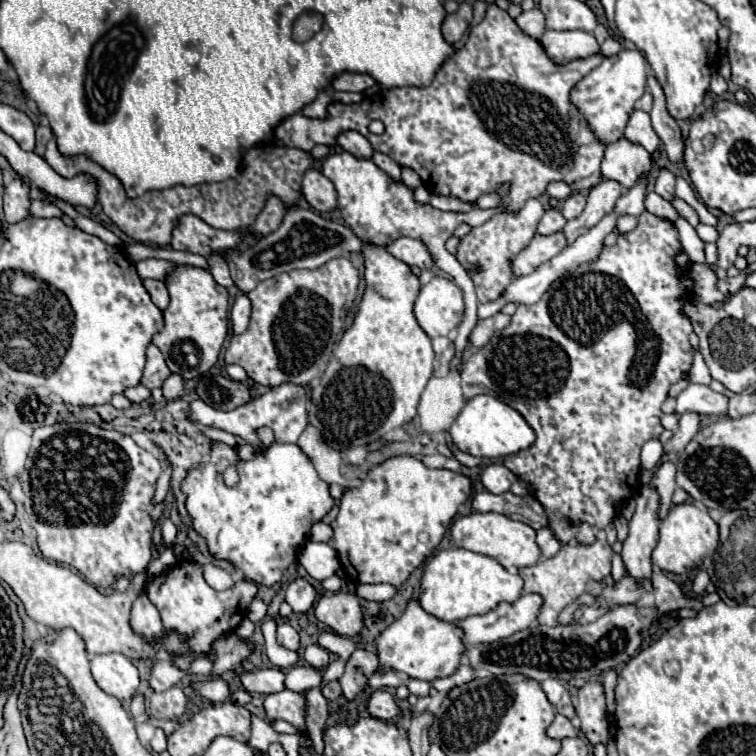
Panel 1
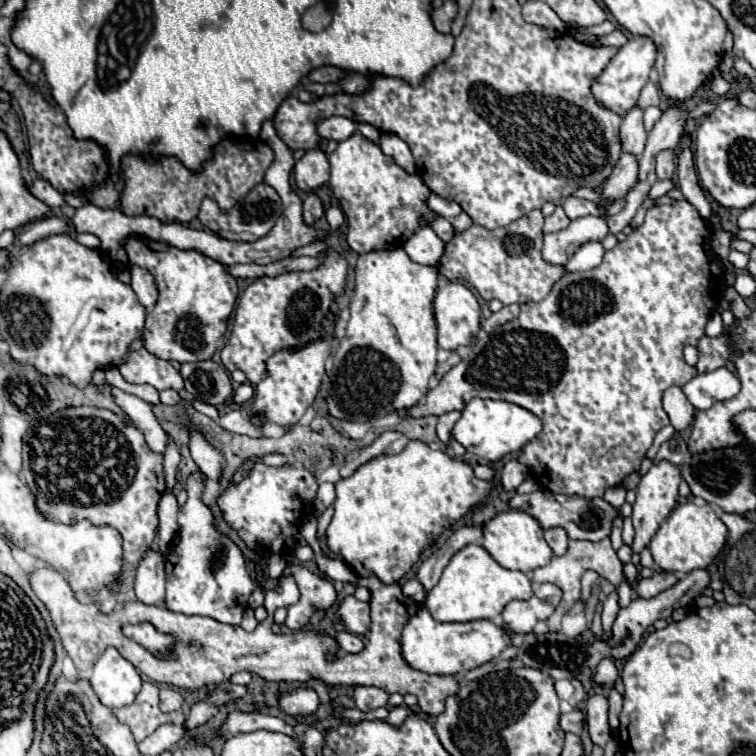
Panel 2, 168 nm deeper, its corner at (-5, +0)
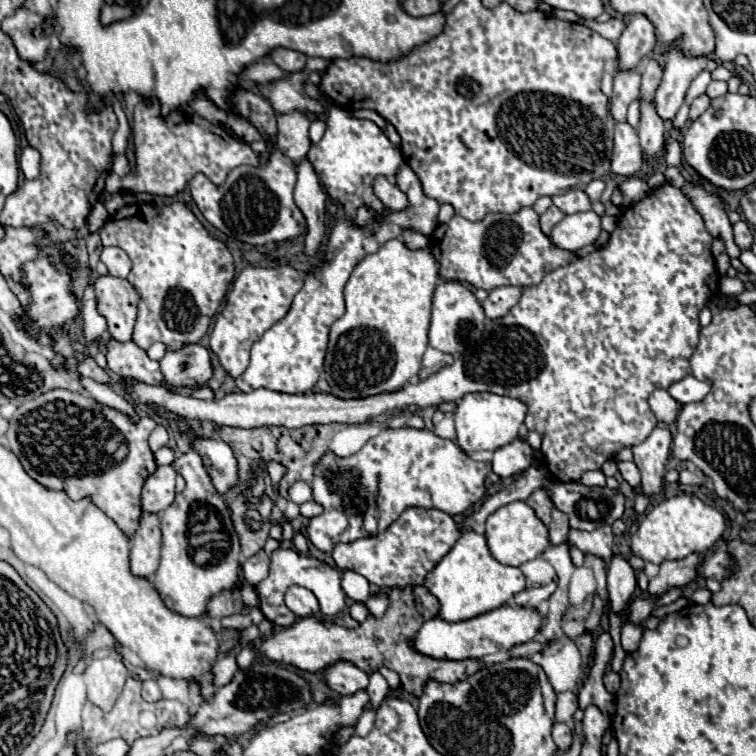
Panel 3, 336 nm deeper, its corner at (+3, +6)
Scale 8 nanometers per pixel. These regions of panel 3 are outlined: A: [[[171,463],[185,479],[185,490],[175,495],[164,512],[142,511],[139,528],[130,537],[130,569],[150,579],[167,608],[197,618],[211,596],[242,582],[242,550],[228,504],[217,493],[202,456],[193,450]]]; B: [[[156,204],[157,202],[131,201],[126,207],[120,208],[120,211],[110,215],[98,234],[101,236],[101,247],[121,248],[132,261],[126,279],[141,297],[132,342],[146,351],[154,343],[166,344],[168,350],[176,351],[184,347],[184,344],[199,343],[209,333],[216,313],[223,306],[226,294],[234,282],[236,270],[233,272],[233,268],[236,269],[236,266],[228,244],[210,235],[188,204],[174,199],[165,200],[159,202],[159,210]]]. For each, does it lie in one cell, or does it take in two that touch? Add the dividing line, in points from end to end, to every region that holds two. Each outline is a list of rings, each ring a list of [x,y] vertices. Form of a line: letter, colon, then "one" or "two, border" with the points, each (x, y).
A: two, border (158, 513), (161, 545), (159, 561), (156, 570), (150, 578)
B: one

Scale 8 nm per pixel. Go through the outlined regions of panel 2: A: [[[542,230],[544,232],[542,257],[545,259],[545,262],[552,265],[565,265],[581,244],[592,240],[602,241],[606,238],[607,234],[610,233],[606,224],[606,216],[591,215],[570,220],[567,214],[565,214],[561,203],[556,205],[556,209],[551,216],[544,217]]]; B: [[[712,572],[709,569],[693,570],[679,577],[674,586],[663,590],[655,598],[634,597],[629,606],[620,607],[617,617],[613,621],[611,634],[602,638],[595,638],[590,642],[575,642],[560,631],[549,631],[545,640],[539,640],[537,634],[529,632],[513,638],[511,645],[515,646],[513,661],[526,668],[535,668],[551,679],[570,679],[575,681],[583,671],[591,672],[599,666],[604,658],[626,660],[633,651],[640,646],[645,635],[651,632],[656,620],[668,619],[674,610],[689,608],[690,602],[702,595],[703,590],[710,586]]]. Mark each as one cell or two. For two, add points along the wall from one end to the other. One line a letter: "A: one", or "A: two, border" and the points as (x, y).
A: two, border (572, 221), (562, 229), (544, 234)
B: one

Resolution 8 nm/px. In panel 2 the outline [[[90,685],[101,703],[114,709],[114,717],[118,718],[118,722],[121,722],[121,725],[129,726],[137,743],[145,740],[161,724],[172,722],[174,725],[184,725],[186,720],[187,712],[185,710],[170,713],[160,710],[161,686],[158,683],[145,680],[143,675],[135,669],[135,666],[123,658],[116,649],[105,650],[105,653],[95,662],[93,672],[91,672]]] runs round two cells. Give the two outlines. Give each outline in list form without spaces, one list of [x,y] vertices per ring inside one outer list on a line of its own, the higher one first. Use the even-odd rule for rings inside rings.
[[[116,649],[105,650],[91,672],[91,687],[102,704],[119,709],[135,701],[145,678]]]
[[[145,680],[133,703],[114,709],[114,717],[118,718],[121,725],[129,726],[137,743],[145,740],[166,722],[184,725],[187,717],[185,710],[170,713],[160,710],[160,689],[158,683]]]

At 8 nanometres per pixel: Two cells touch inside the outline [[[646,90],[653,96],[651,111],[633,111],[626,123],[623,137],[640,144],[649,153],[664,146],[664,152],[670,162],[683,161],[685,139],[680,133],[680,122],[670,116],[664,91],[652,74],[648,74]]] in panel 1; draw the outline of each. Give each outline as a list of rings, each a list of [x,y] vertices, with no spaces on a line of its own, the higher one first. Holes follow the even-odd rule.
[[[648,74],[647,91],[653,96],[653,106],[649,111],[652,127],[658,138],[660,138],[661,146],[664,146],[664,152],[670,162],[683,161],[685,149],[685,139],[680,133],[680,122],[670,116],[667,110],[664,91],[660,86],[656,77]]]
[[[633,111],[630,115],[623,137],[630,142],[640,144],[649,153],[655,152],[661,146],[660,138],[657,137],[650,119],[649,112]]]

